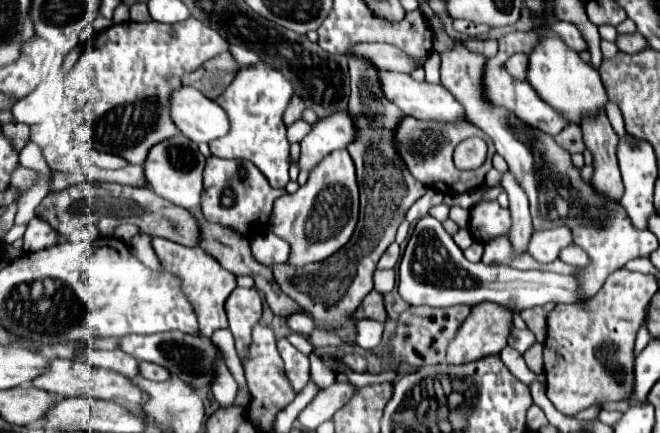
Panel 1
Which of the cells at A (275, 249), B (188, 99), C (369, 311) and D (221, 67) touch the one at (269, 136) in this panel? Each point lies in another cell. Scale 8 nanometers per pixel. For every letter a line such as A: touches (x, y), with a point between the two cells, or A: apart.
A: apart
B: touches (229, 121)
C: apart
D: touches (229, 84)

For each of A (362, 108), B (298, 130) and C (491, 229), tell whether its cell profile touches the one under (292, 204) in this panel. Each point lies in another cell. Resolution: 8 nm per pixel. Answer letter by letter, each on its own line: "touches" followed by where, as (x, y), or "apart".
A: touches (355, 225)
B: apart
C: apart

